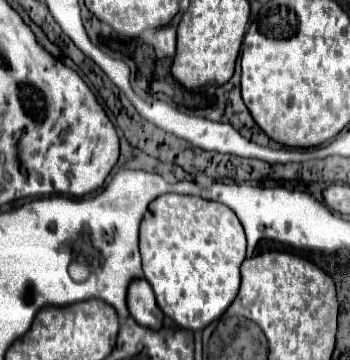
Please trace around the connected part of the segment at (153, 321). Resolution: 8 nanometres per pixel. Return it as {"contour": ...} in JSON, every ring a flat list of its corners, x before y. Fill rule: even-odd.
{"contour":[[133,279,127,291,127,307,129,313,139,325,159,329,163,323,163,313,155,303,155,295,151,285,145,279]]}

